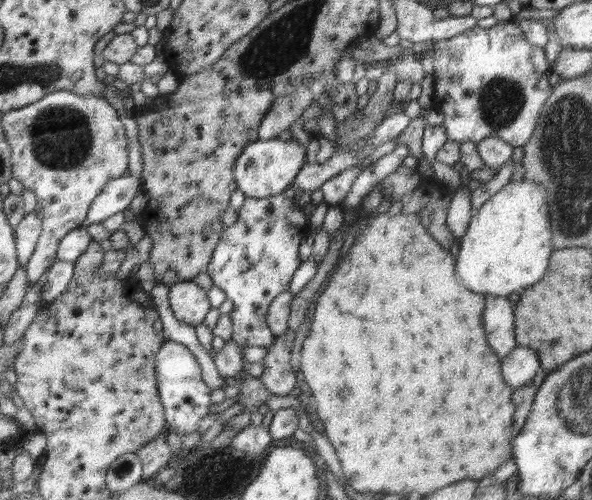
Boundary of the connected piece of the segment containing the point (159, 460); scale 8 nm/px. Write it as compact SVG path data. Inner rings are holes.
M166 429L158 437L152 439L150 443L135 451L135 454L140 457L142 462L144 481L152 480L159 471L167 467L174 454L166 441Z

